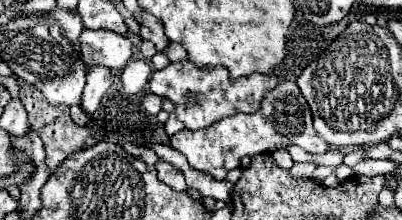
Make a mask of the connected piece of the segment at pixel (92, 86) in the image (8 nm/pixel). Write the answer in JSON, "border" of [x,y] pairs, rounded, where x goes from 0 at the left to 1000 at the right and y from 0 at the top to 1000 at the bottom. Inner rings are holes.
{"border":[[[231,300],[231,309],[216,318],[216,382],[211,382],[211,409],[206,409],[201,491],[221,536],[246,491],[246,464],[251,464],[256,427],[266,418],[266,400],[276,391],[276,373],[281,373],[281,355],[276,355],[276,318],[271,309]]]}

